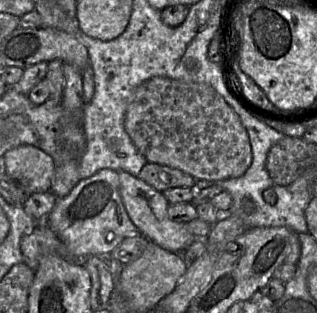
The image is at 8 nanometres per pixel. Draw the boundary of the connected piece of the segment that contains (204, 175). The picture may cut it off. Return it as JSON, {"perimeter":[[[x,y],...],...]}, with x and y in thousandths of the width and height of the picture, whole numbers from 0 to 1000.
{"perimeter":[[[524,246],[461,256],[401,342],[391,406],[470,521],[562,540],[618,578],[751,569],[795,518],[785,438],[751,367],[650,268]]]}

